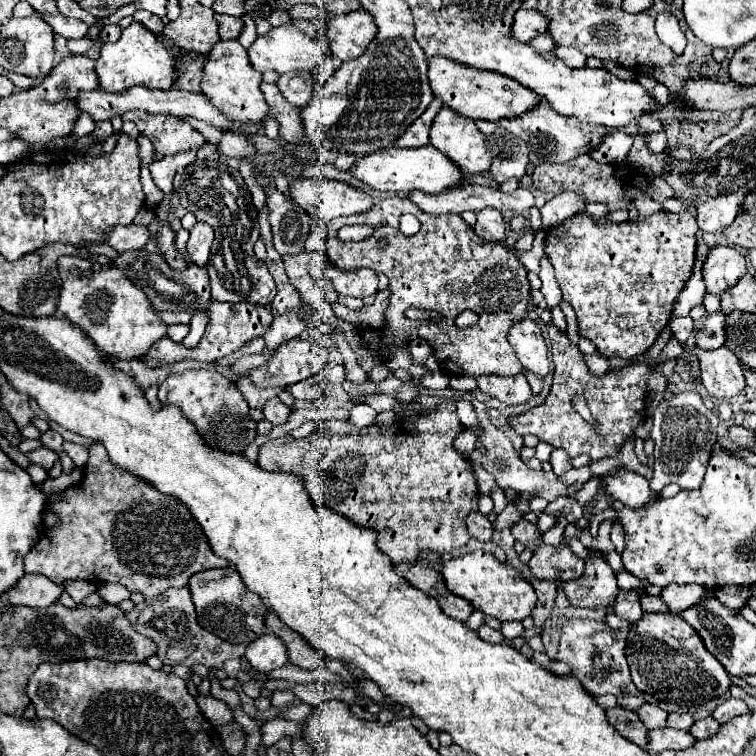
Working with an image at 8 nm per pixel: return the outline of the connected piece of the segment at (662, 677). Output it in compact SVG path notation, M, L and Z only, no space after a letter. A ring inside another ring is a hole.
M646 614L644 620L630 626L626 658L638 690L684 708L698 708L732 686L730 674L706 650L698 632L674 614Z

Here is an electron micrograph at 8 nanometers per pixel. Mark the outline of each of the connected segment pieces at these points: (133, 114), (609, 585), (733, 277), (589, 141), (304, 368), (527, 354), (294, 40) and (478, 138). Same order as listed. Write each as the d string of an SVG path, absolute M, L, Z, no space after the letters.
M130 110L122 116L122 120L132 120L138 130L154 144L156 154L170 156L174 152L200 148L206 138L196 132L184 118L172 114L150 114Z
M590 558L586 560L584 574L574 582L564 582L562 590L572 606L604 608L610 612L618 594L618 584L616 574L608 566L608 562L600 558Z
M714 246L708 252L702 268L706 290L710 294L722 294L726 288L734 286L746 272L746 256L734 246Z
M538 96L538 106L524 112L524 116L512 118L512 120L500 120L500 126L510 130L514 136L522 138L528 144L530 150L530 162L542 164L542 162L566 162L580 154L590 154L598 148L598 144L608 134L608 128L602 124L586 124L580 120L574 120L570 116L560 116L550 108L546 98Z
M294 338L274 352L266 366L250 372L250 380L260 388L292 386L318 374L328 362L328 350L314 338Z
M530 318L516 322L508 332L508 342L516 350L518 360L526 370L532 370L540 376L548 374L548 348L540 324Z
M286 24L286 26L272 28L262 38L258 36L254 40L254 44L248 48L248 58L250 58L252 68L260 74L264 74L268 70L284 74L284 72L294 72L294 70L314 70L314 68L318 68L322 64L322 50L320 50L316 40L310 40L308 36L304 36L296 26Z
M442 106L430 130L430 144L456 162L466 174L480 174L490 168L490 152L486 136L476 128L474 120Z

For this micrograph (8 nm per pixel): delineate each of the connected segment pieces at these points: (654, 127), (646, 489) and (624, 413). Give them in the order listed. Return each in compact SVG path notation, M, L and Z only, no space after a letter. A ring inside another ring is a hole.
M642 116L642 120L638 120L642 126L642 132L664 132L664 124L660 120L654 120L652 116Z
M628 470L608 474L604 486L616 500L624 502L624 506L628 506L630 510L642 510L660 498L660 494L650 488L644 476Z
M537 309L540 318L548 326L548 336L552 342L552 360L554 360L554 384L550 388L550 394L546 396L546 402L530 408L524 414L518 414L510 418L510 426L514 428L516 434L526 436L534 434L542 442L554 444L562 450L568 452L570 458L576 458L580 454L590 456L592 460L602 460L610 456L618 456L620 450L626 444L626 438L634 436L636 426L644 420L646 416L646 402L648 402L648 378L654 368L646 364L632 364L622 370L608 370L604 376L594 376L584 360L584 354L572 340L568 338L566 332L560 332L556 324L550 318L550 310ZM608 390L608 394L606 394ZM580 394L586 398L592 416L602 424L602 432L596 434L590 430L586 420L574 410L572 398Z

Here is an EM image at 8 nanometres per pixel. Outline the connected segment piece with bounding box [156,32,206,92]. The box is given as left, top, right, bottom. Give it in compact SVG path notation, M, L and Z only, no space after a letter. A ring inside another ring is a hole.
M160 32L156 36L176 58L174 88L176 90L188 90L188 92L200 92L200 82L202 82L202 76L204 76L204 62L206 62L204 54L182 50L168 36L164 36L164 32ZM190 60L192 60L194 66L190 66Z

